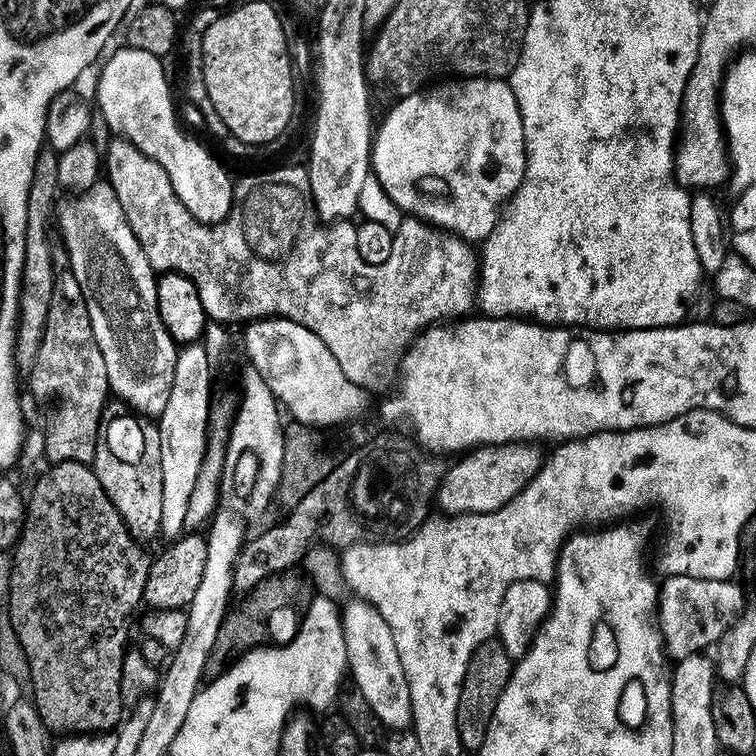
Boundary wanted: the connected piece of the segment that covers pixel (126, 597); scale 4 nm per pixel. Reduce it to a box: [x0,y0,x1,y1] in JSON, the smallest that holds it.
[7,462,153,738]

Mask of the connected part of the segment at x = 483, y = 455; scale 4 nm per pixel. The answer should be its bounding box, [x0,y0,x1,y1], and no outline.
[438,442,546,516]

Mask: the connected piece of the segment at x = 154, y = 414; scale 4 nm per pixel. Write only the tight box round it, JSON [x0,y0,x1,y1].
[58,182,180,418]

